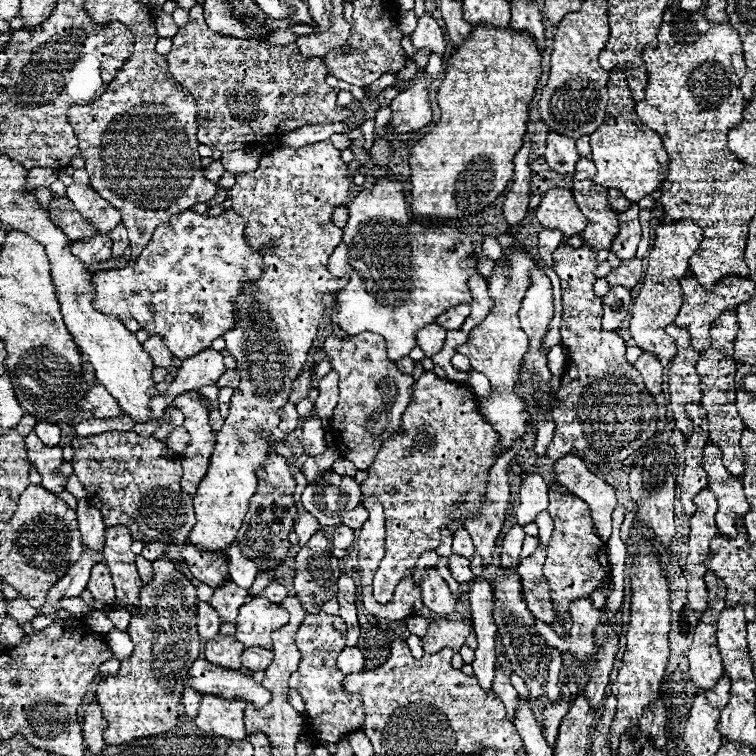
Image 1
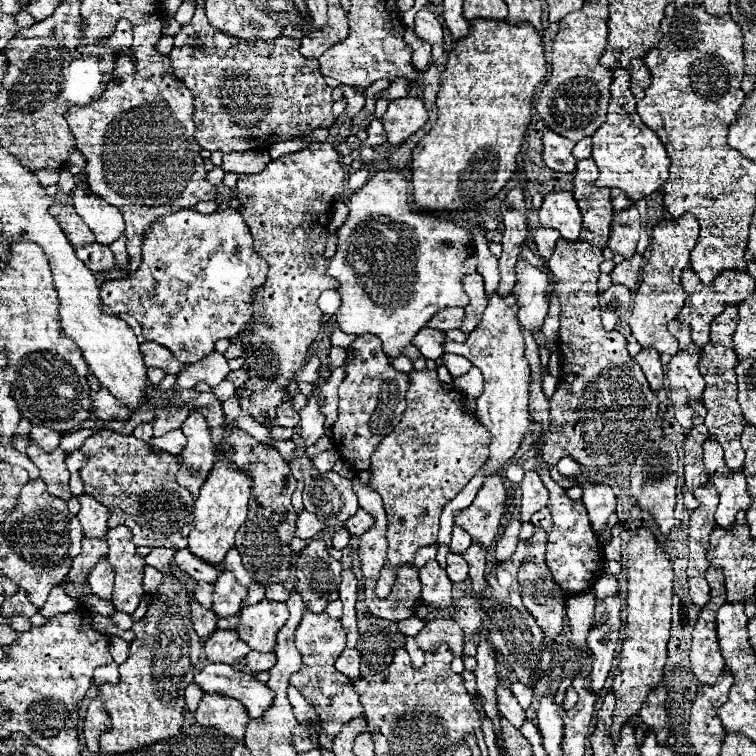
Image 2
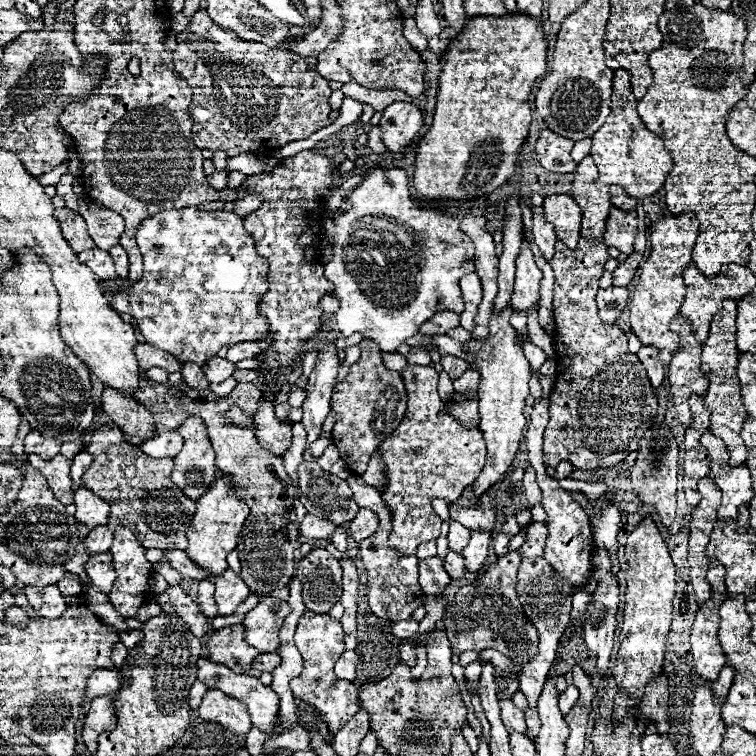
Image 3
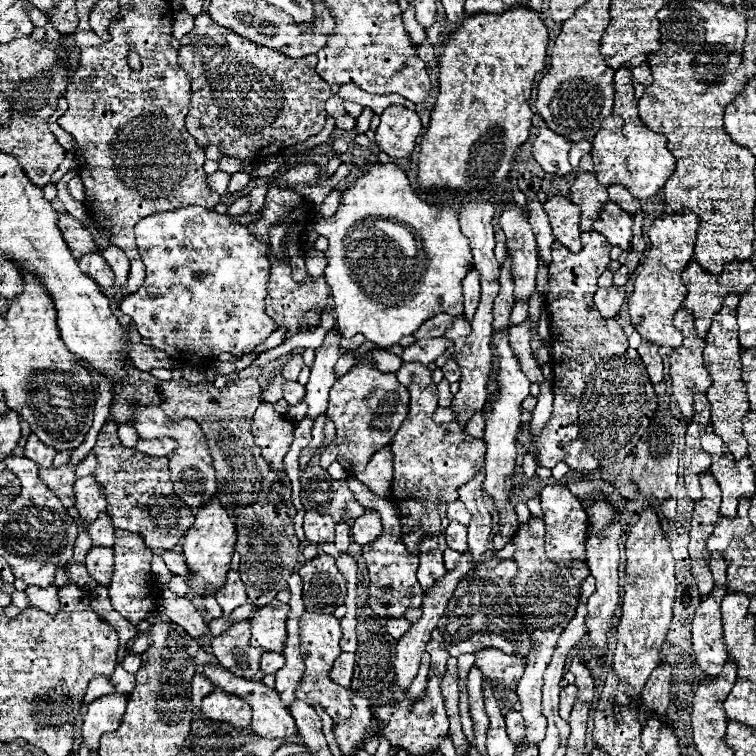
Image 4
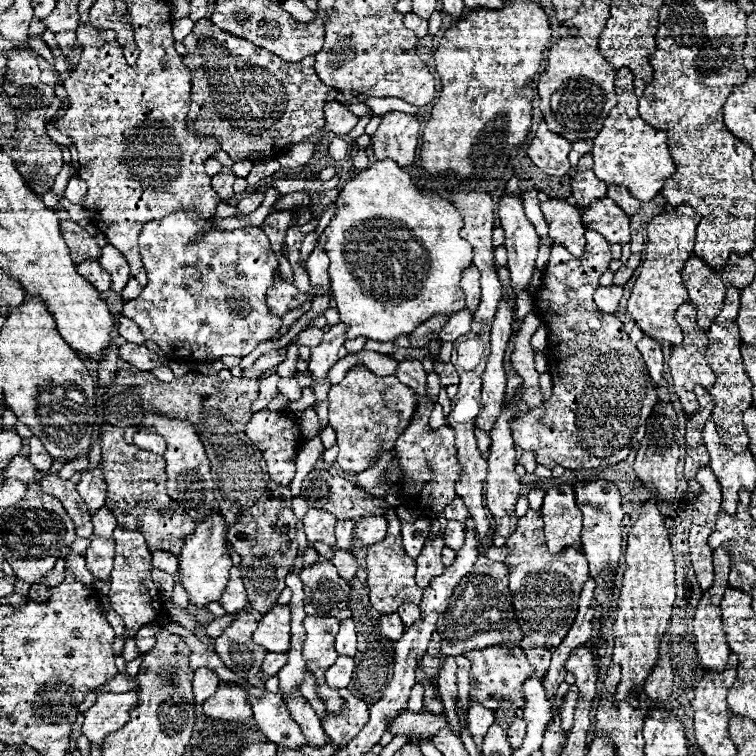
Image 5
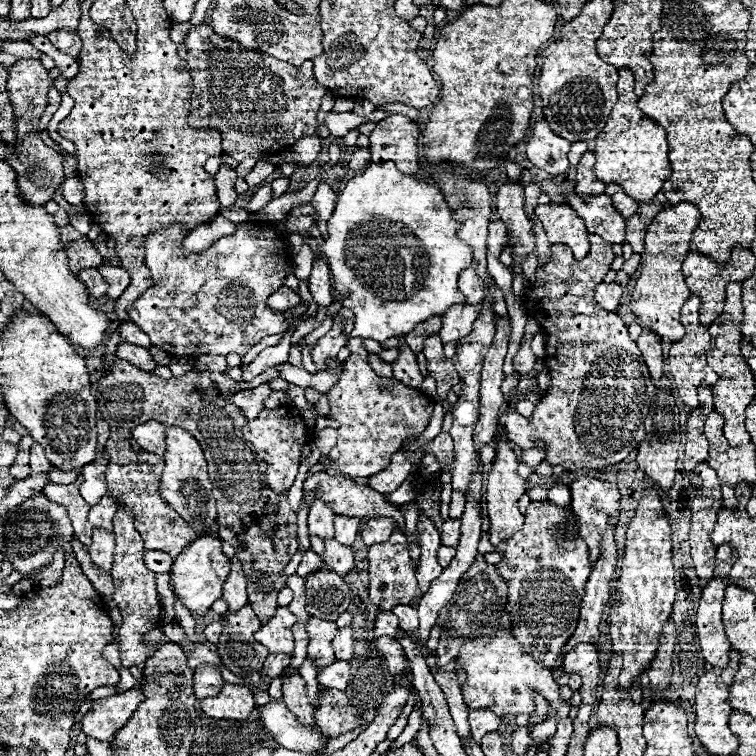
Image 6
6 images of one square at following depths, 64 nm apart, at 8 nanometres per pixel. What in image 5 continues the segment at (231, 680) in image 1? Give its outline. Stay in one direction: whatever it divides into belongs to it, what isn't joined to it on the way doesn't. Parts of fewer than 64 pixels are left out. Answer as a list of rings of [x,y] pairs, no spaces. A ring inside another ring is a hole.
[[[248,688],[246,692],[250,696],[256,726],[270,742],[276,742],[288,748],[298,748],[302,744],[308,744],[306,738],[302,736],[300,726],[292,720],[284,704],[284,698],[278,692],[274,694],[274,692],[262,690],[264,694],[260,698],[256,698]]]

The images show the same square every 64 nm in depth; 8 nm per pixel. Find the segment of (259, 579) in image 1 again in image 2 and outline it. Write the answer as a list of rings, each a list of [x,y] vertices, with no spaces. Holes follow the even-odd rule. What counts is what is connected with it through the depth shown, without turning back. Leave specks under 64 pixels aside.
[[[252,584],[252,586],[248,588],[248,596],[246,596],[246,600],[242,602],[242,606],[250,606],[250,604],[262,600],[262,598],[264,598],[264,592],[266,592],[266,586],[264,586],[264,584]]]

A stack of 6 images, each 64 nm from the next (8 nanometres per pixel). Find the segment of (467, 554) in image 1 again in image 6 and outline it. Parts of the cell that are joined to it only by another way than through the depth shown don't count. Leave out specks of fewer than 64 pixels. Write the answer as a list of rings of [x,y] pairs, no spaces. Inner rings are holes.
[[[446,520],[442,524],[442,532],[440,532],[442,544],[444,546],[458,546],[458,538],[460,538],[460,520]]]

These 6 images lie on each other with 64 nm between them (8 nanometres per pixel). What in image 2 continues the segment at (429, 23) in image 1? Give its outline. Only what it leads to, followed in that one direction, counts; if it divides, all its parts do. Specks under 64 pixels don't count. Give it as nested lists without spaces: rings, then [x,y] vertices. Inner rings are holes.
[[[424,6],[418,14],[416,14],[416,28],[414,34],[422,40],[428,42],[432,46],[442,46],[444,44],[444,34],[442,34],[442,26],[436,20],[436,16],[428,10],[428,6]]]

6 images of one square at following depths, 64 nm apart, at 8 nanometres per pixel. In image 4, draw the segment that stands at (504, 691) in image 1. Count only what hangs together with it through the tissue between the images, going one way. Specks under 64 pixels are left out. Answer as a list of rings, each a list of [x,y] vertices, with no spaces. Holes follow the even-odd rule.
[[[508,710],[506,716],[504,716],[504,720],[506,720],[506,732],[508,732],[508,736],[514,742],[522,740],[524,738],[524,720],[522,720],[520,712],[518,710]]]

